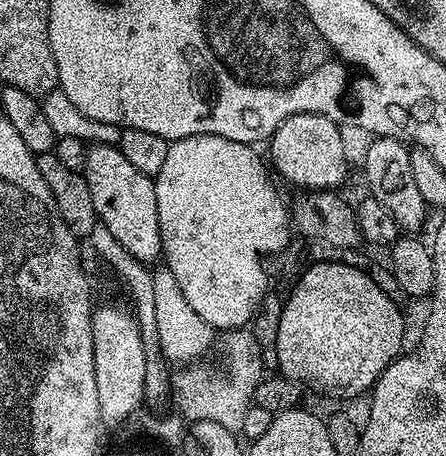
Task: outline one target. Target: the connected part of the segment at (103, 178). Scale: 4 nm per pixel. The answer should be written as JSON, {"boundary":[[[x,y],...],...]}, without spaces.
{"boundary":[[[98,144],[88,145],[81,173],[93,195],[96,219],[105,224],[121,247],[146,264],[158,259],[163,252],[163,241],[157,220],[157,192],[153,179],[145,176],[145,172],[137,172],[137,168],[121,156],[118,146]]]}

